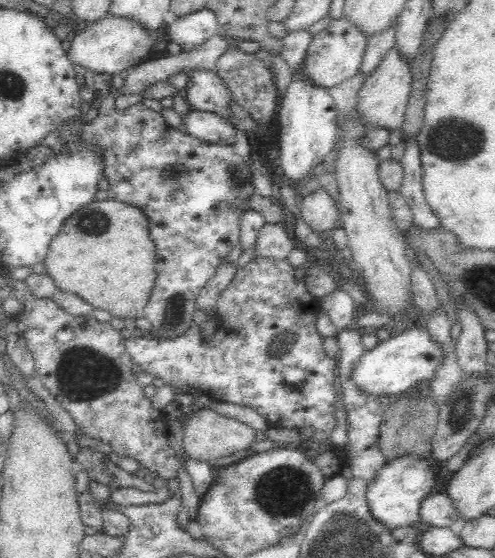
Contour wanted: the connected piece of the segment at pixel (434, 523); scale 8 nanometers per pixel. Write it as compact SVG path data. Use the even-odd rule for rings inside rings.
M442 493L428 494L420 501L419 514L421 521L430 527L449 527L454 533L460 533L465 524L458 516L458 510L448 496Z

